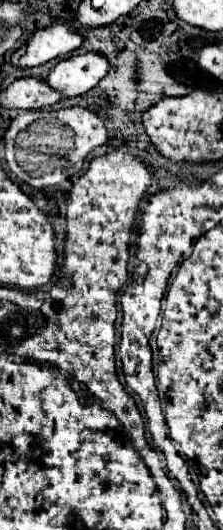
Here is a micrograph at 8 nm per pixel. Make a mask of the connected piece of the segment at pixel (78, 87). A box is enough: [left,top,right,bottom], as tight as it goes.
[44,53,110,99]

